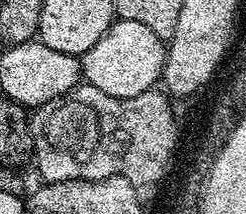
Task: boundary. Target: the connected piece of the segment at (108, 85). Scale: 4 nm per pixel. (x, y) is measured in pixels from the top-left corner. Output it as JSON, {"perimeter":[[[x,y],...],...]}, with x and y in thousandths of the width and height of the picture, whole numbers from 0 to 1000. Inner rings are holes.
{"perimeter":[[[472,93],[358,243],[329,257],[333,360],[362,397],[407,411],[407,430],[439,430],[439,449],[516,458],[569,449],[569,430],[614,416],[654,369],[659,308],[675,290],[675,215],[663,182],[618,150],[618,131],[585,131],[585,112],[553,112],[553,93]]]}

